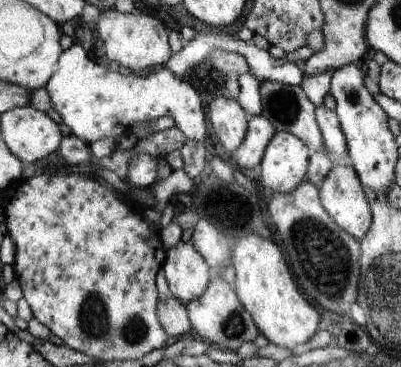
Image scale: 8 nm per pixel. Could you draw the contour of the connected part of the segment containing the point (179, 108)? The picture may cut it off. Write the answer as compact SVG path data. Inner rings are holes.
M77 41L67 50L61 52L55 73L44 85L53 109L61 115L63 123L71 129L74 136L89 145L98 139L103 139L103 137L112 137L116 141L119 135L133 134L136 123L143 123L160 117L172 117L188 140L207 142L201 98L191 84L182 81L179 76L165 68L157 68L144 74L131 74L129 77L123 76L119 71L111 72L109 68L107 69L104 65L97 65Z

